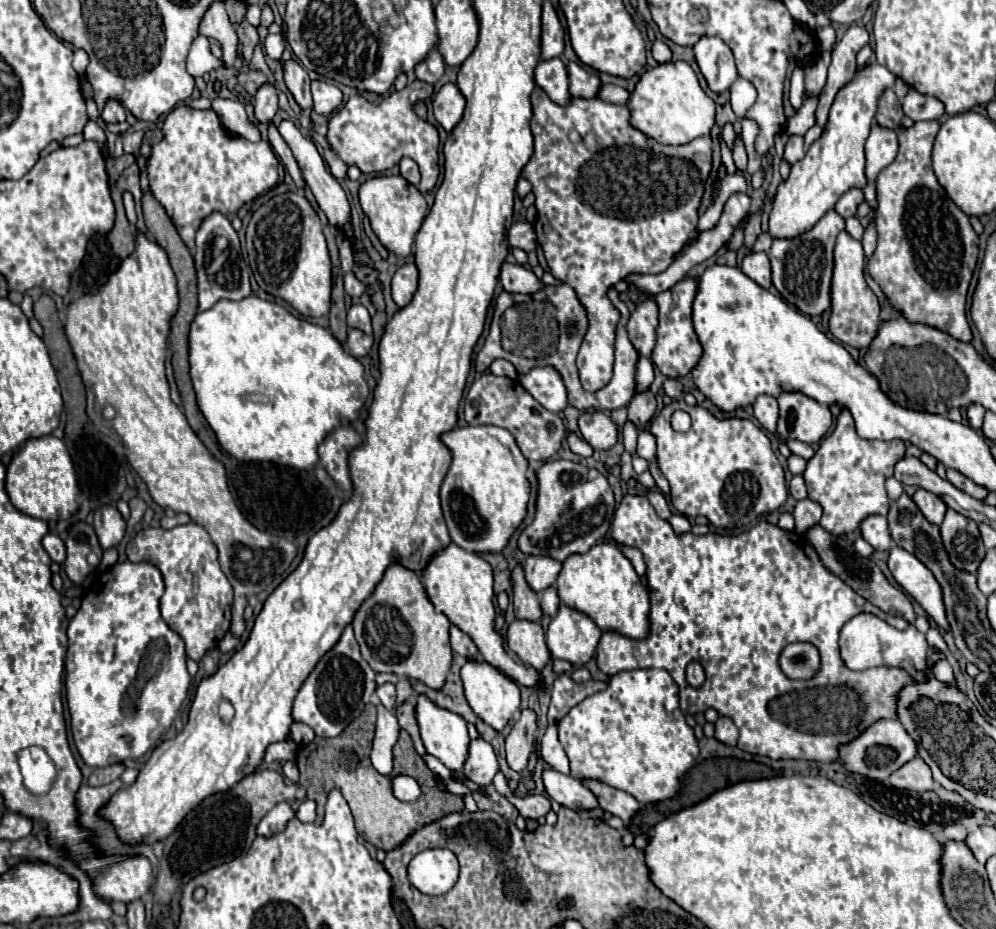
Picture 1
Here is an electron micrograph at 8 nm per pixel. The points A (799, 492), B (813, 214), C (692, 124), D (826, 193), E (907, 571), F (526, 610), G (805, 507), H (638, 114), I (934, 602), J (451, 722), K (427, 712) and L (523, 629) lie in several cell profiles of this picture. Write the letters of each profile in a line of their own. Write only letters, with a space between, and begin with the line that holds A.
A
B D
C H
E I
F
G
J K
L

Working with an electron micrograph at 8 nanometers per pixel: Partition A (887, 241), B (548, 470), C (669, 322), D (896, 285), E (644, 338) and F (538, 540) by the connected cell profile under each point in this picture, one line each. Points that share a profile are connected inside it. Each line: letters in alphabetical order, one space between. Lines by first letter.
A D
B F
C
E

